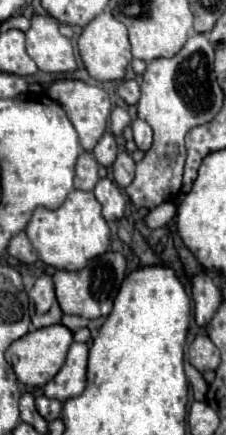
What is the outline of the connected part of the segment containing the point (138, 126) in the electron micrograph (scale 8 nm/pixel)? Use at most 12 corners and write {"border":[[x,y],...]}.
{"border":[[145,120],[131,124],[137,148],[147,152],[153,144],[153,130]]}

